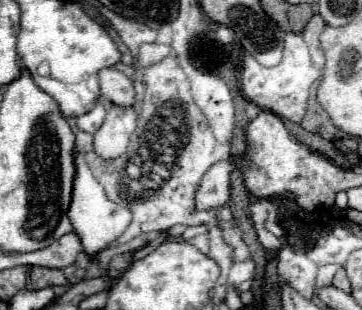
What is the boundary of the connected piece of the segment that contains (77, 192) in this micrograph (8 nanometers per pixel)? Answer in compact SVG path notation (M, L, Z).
M75 152L75 176L73 176L73 192L71 192L71 206L67 210L67 216L75 228L75 234L81 240L83 252L91 256L93 260L101 250L105 250L111 242L115 242L131 224L131 212L129 208L121 208L117 202L109 200L105 194L105 188L97 182L97 178L91 174L89 166L85 164L81 152Z

